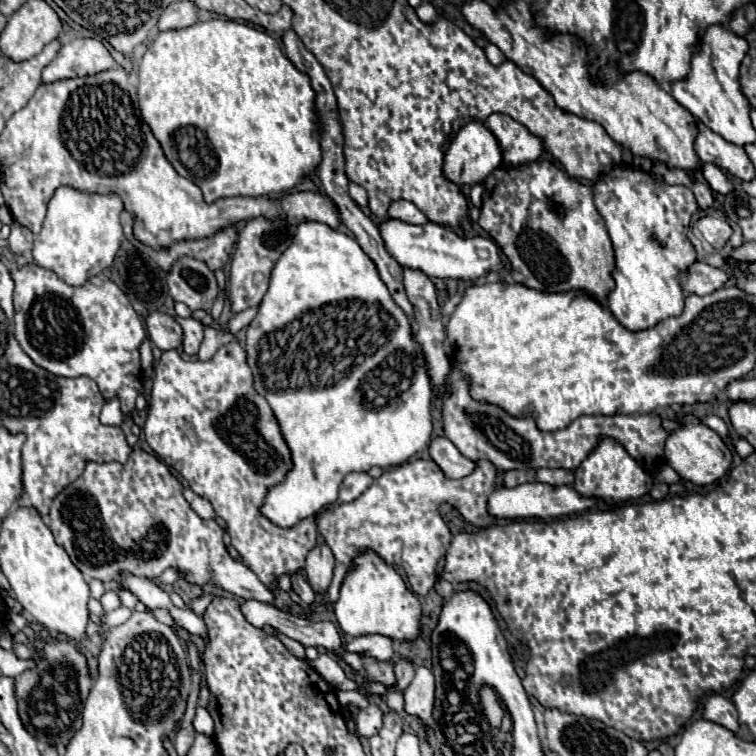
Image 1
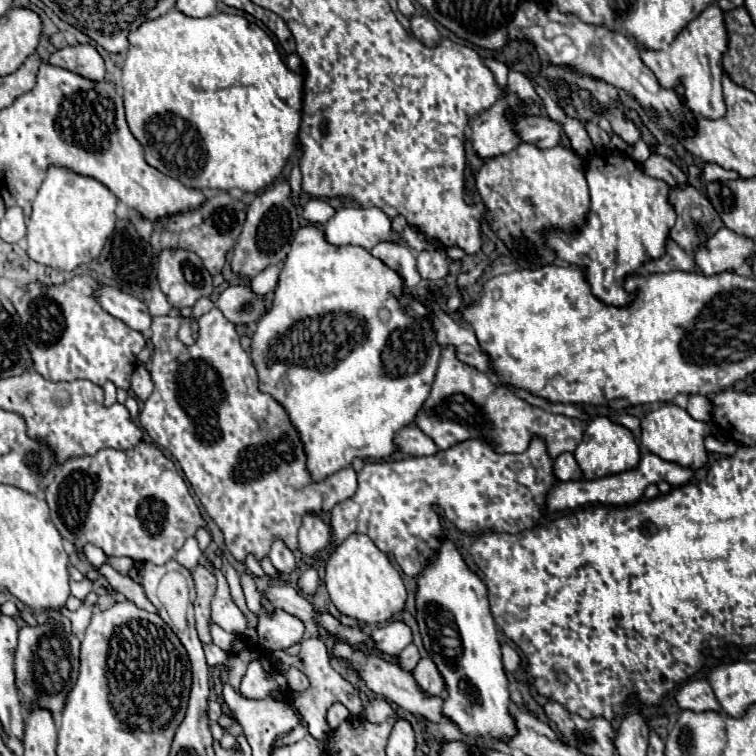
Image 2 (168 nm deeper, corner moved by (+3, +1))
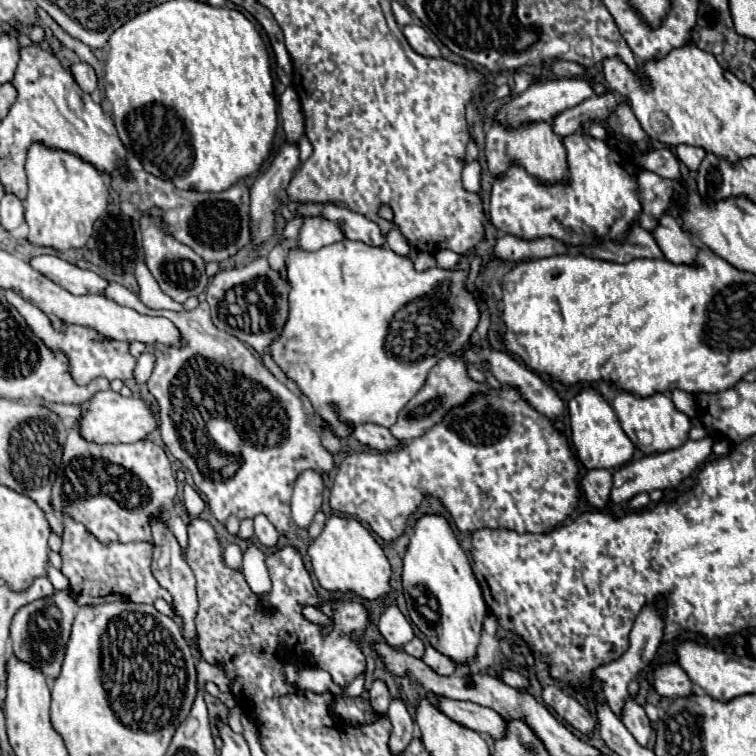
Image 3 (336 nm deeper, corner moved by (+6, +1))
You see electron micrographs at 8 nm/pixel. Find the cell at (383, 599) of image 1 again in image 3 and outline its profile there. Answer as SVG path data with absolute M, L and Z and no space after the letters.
M332 515L326 521L322 533L310 541L308 557L312 561L318 583L328 591L352 591L362 599L378 599L390 591L390 563L372 533L358 519Z

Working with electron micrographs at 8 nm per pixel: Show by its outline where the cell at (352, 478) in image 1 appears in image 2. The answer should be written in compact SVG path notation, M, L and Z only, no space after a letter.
M211 309L197 319L199 339L191 347L185 347L177 339L181 321L181 317L153 317L151 343L155 351L149 363L149 373L155 389L139 415L141 427L153 443L169 449L179 461L201 505L221 529L225 547L231 551L235 561L245 563L251 553L261 563L277 539L295 551L303 515L327 513L337 503L353 497L357 491L357 473L353 469L341 469L339 473L327 477L327 481L313 483L305 469L305 453L299 433L291 425L285 409L271 395L259 391L253 361L239 345L235 325L227 321L219 309Z

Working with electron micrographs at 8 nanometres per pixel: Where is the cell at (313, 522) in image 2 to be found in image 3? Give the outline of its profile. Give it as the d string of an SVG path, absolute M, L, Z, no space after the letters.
M306 469L296 477L294 495L292 495L292 519L298 527L310 527L314 513L322 505L324 481L322 473Z

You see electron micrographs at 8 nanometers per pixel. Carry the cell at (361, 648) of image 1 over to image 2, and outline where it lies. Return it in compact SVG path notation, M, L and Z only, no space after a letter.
M389 623L385 627L375 627L371 631L375 649L385 655L399 655L411 643L411 629L405 623Z

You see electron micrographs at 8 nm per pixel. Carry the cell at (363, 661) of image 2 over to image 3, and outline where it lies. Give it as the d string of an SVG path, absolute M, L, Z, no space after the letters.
M442 697L438 705L440 709L444 709L444 713L448 713L448 717L460 721L462 725L468 725L470 729L476 729L478 733L486 733L492 739L504 737L504 717L488 707L470 701L452 701L446 697Z

